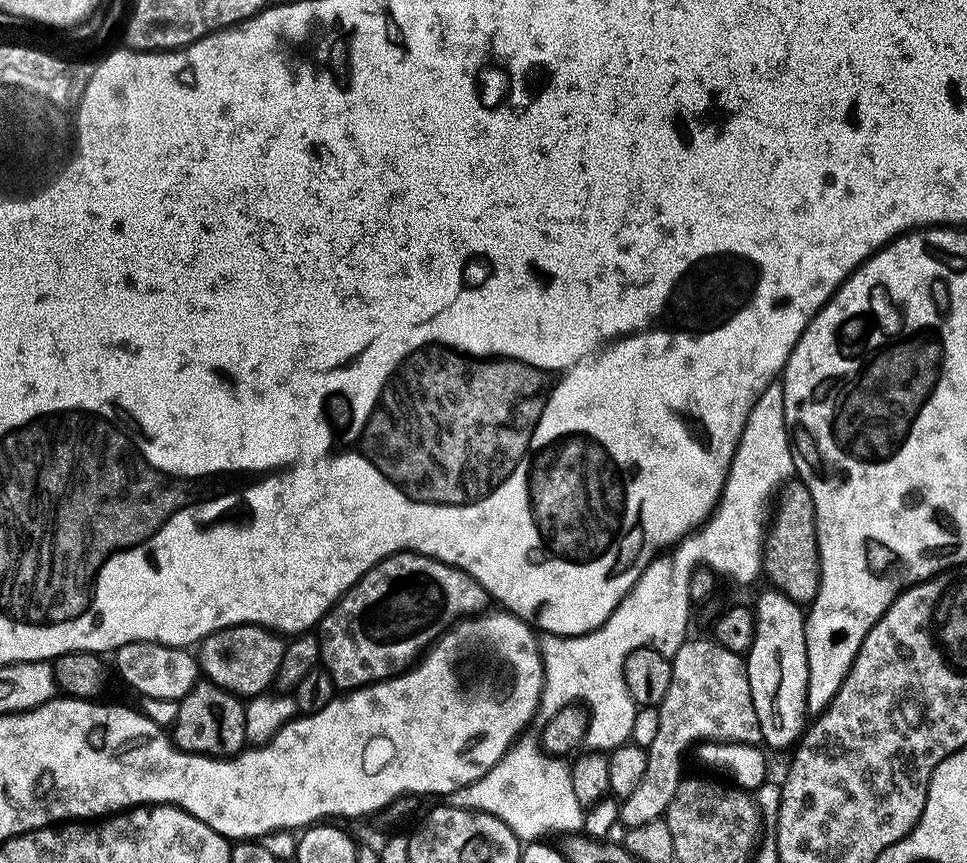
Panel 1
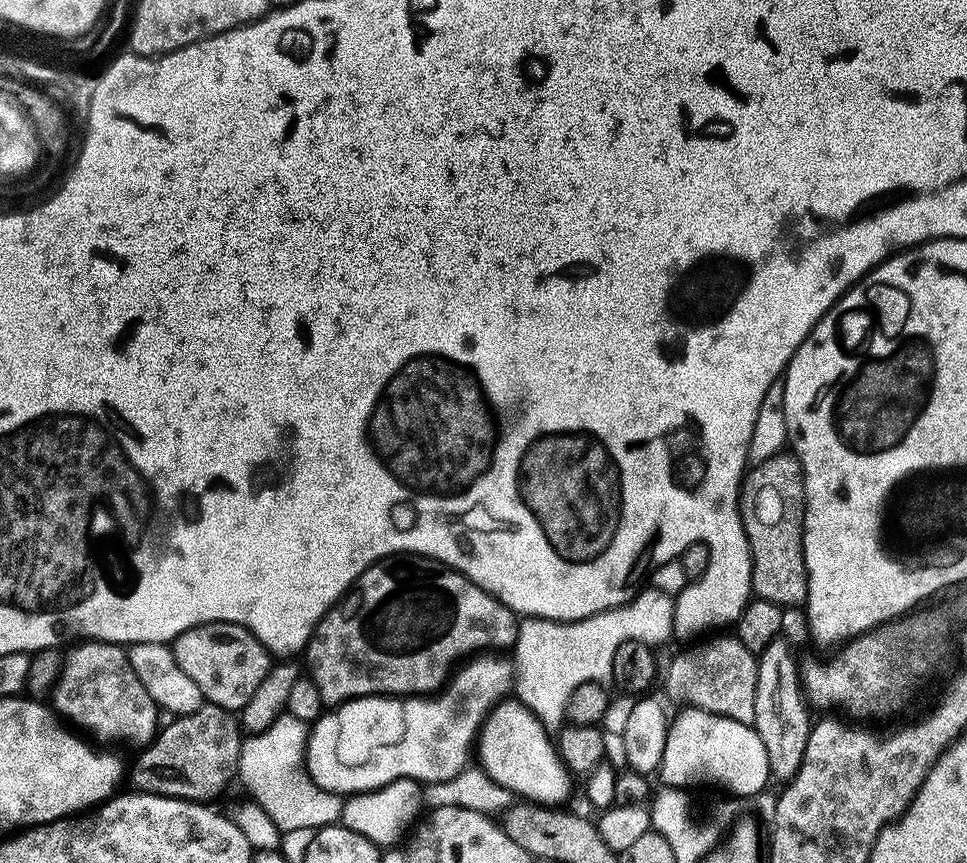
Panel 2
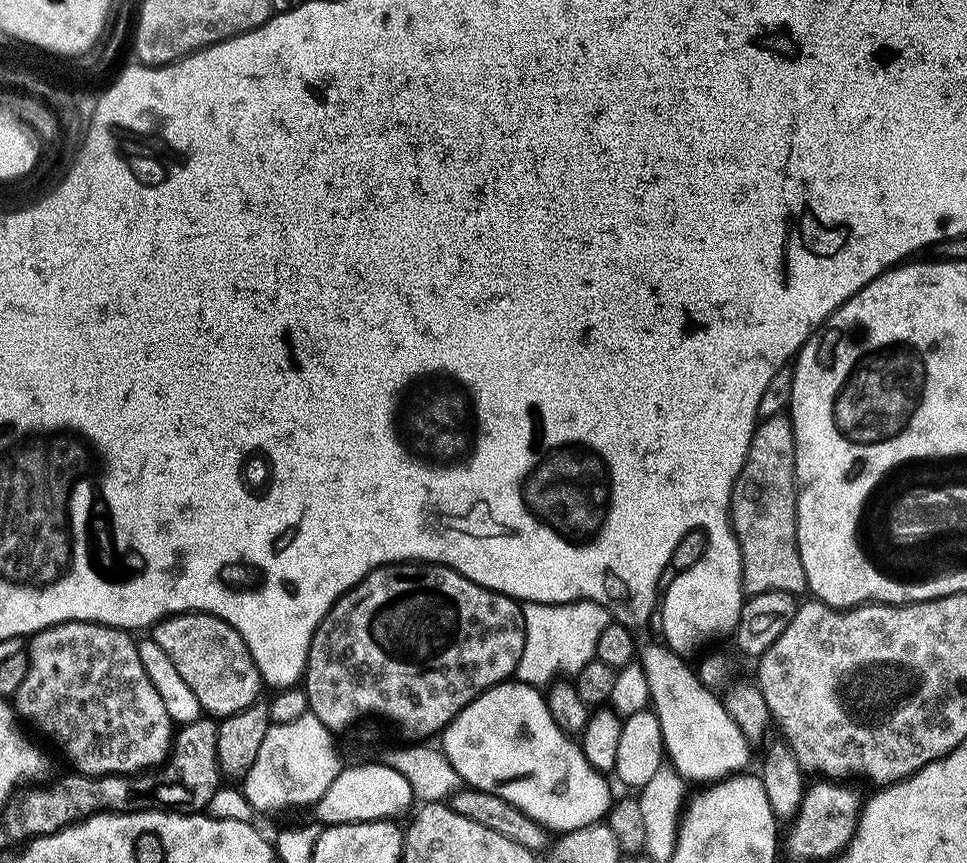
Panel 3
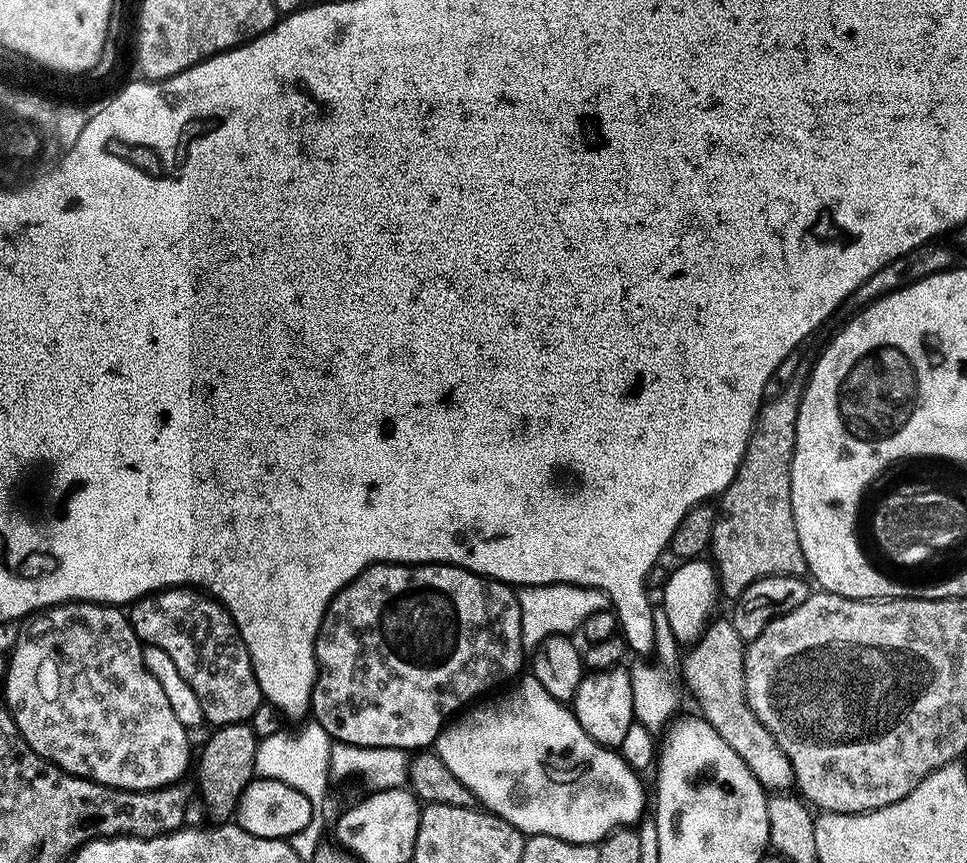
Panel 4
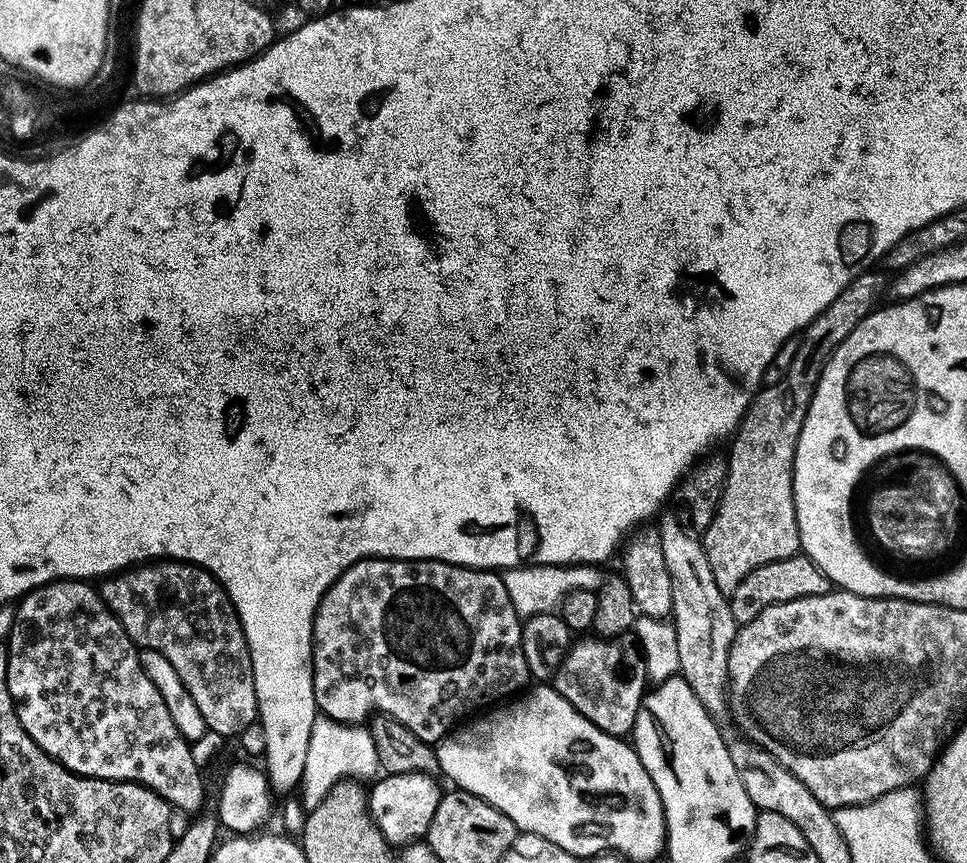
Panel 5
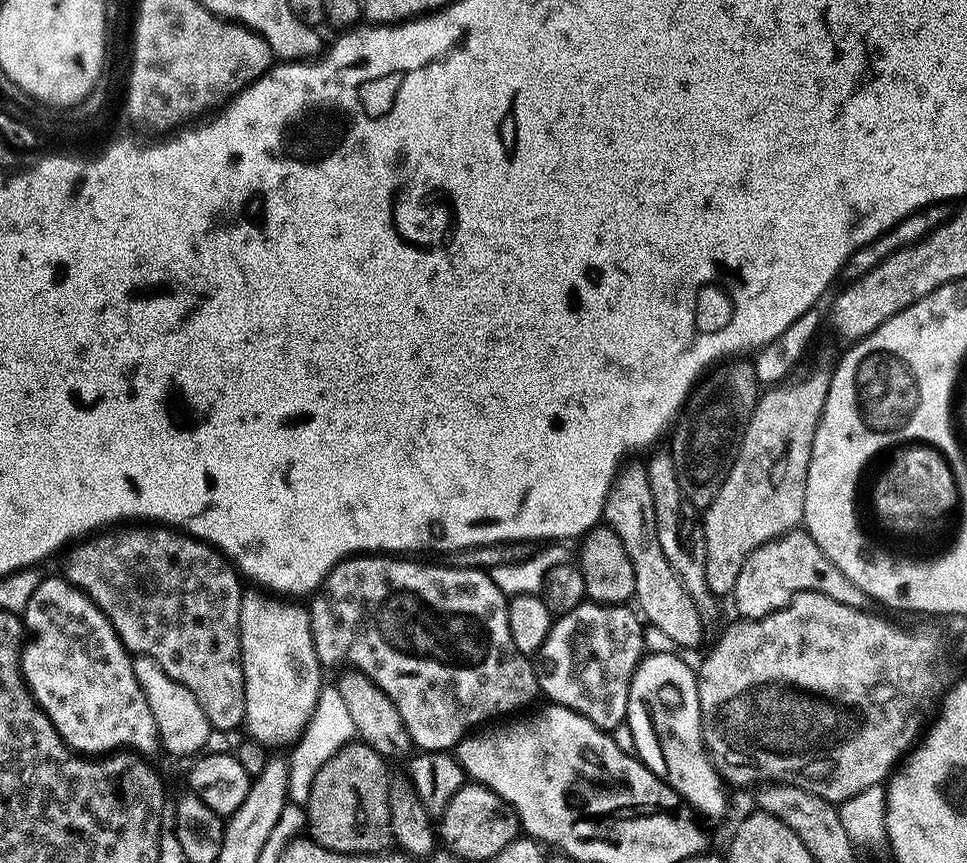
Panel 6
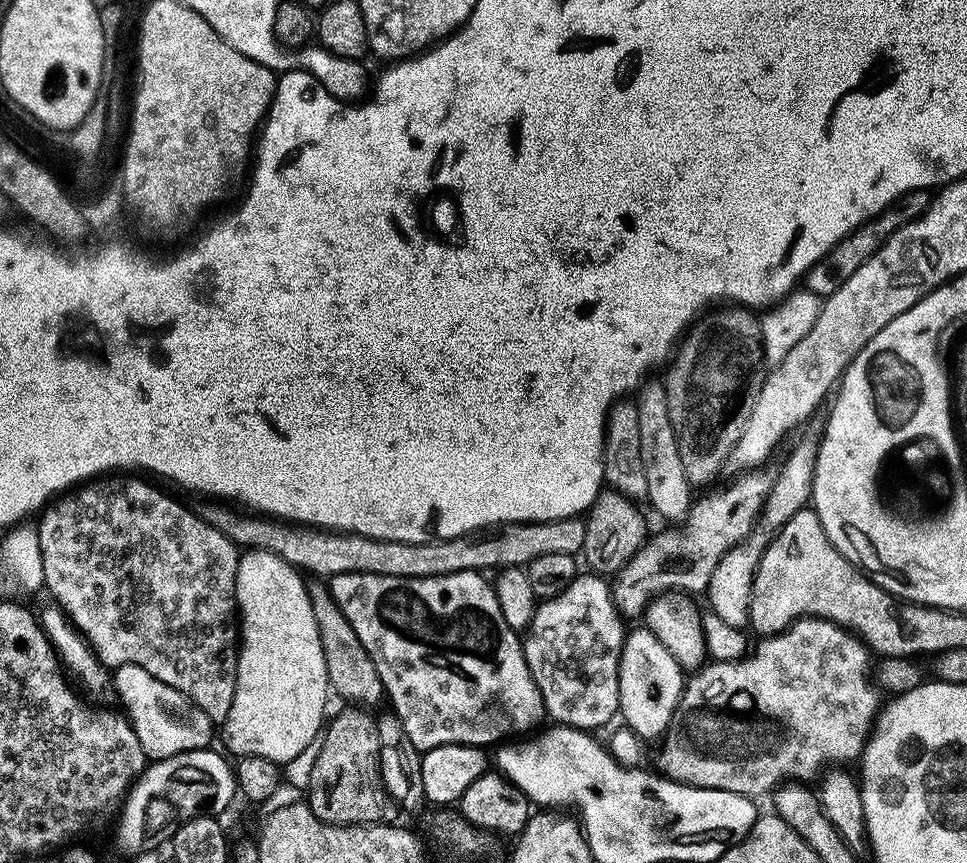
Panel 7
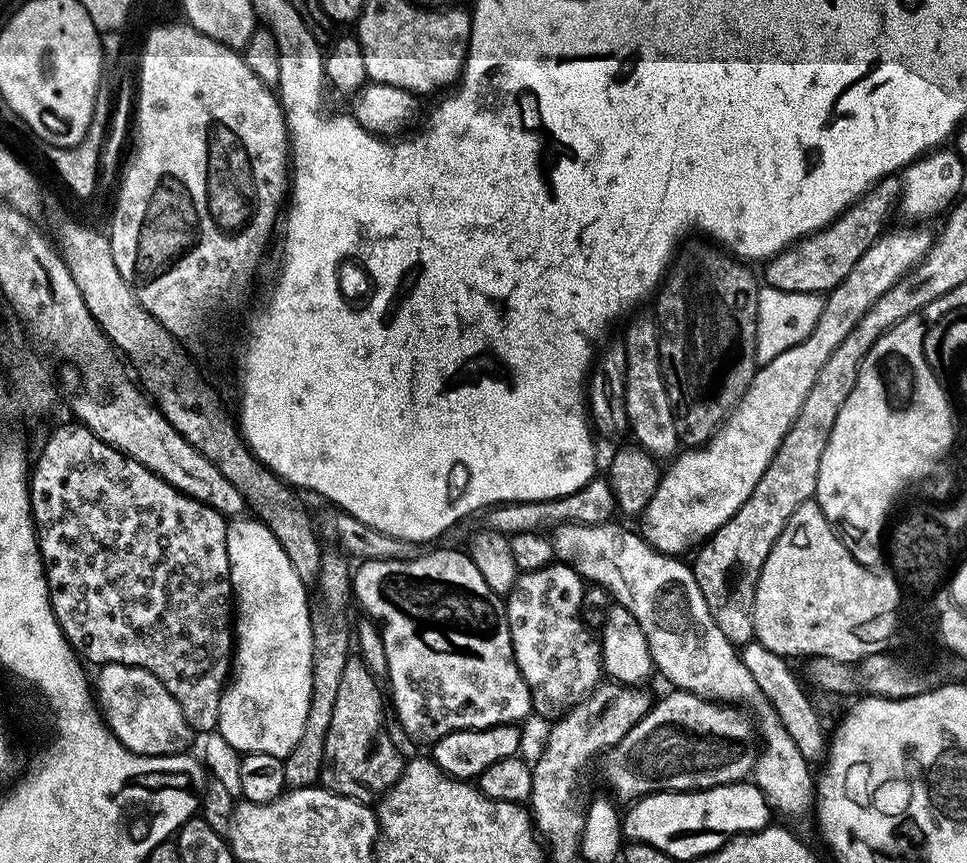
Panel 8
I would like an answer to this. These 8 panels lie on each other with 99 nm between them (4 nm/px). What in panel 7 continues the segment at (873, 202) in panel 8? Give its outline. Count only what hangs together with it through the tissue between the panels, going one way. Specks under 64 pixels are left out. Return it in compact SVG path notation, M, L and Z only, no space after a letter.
M914 192L903 202L889 208L880 219L869 220L853 236L845 238L821 264L814 266L814 270L808 272L806 277L807 291L821 298L838 294L838 290L842 290L842 286L846 286L846 282L850 282L850 278L854 278L854 274L858 274L858 270L862 270L862 266L866 266L866 262L870 262L870 258L874 258L874 254L878 254L878 250L882 250L884 243L895 232L912 224L919 216L923 216L931 208L932 201L933 197L928 192Z

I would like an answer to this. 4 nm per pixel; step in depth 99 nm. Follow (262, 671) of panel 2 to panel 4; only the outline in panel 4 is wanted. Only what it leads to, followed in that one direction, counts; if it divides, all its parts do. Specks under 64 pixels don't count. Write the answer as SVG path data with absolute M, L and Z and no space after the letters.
M169 588L163 592L156 593L155 596L147 596L144 600L137 600L130 608L130 619L132 629L136 631L136 637L140 643L149 648L161 648L166 650L166 654L170 654L174 666L178 666L178 674L182 674L182 678L186 678L186 682L190 682L190 686L194 690L194 694L198 694L198 702L202 702L202 710L204 711L205 721L213 729L225 728L226 726L234 726L235 724L247 724L254 718L254 713L258 710L258 706L266 703L262 690L258 686L258 678L254 674L254 666L250 658L250 650L246 650L246 642L240 639L240 631L234 622L232 615L224 608L219 600L213 600L211 596L195 589L195 588Z

